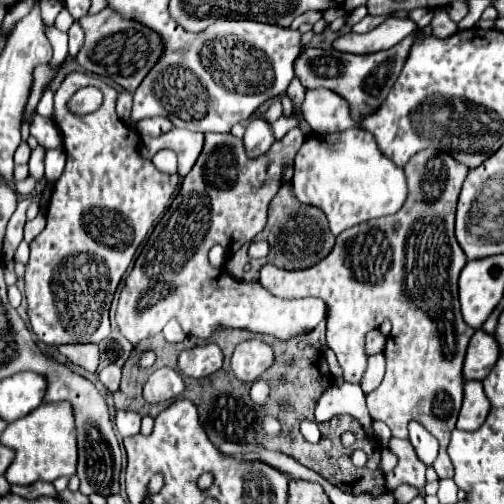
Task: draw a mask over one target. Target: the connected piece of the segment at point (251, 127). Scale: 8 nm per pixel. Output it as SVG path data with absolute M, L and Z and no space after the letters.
M264 117L252 119L246 127L246 133L244 133L242 141L244 141L244 147L246 147L246 155L250 159L256 159L256 157L264 155L270 149L270 145L274 143L270 123Z

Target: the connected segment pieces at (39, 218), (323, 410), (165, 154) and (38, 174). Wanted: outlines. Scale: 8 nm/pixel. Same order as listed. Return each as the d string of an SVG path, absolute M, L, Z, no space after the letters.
M42 209L32 221L26 221L26 225L24 225L24 241L26 241L26 243L32 243L32 239L34 239L44 227L46 227L46 213L44 213L44 209Z
M334 377L332 385L328 389L324 389L324 393L318 399L316 421L324 423L340 413L350 413L352 417L356 417L362 423L362 427L366 429L366 433L370 433L370 437L374 437L372 419L368 415L366 401L364 401L364 391L360 389L360 385L348 383L342 377Z
M162 149L152 159L154 167L162 173L176 173L176 153L172 149Z
M36 147L36 149L32 151L32 155L30 155L30 161L28 161L28 165L30 165L30 175L32 175L36 181L44 179L44 153L46 153L44 147Z

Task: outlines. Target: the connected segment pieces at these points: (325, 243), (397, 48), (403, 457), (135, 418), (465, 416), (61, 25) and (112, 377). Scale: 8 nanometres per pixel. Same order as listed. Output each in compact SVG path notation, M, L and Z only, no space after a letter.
M290 183L282 185L276 197L272 199L268 207L268 223L260 233L260 237L270 243L270 255L264 259L264 263L272 263L280 269L294 269L294 271L316 265L334 247L334 235L330 233L326 215L320 209L294 201Z
M412 35L394 45L392 49L370 53L370 55L350 55L340 51L322 51L322 49L304 49L294 61L294 75L306 89L330 89L344 97L352 109L352 119L360 123L366 115L372 115L390 93L394 81L398 79L402 65L408 57L412 45Z
M392 437L388 441L388 449L392 453L398 455L398 465L396 469L392 469L390 473L386 474L386 488L393 491L406 483L406 485L412 485L418 489L418 495L426 497L426 491L424 491L424 485L426 485L426 465L416 457L414 453L414 447L410 441L402 441L402 439L396 439Z
M118 409L116 411L116 429L118 429L118 433L122 433L122 437L140 433L140 415L134 411Z
M465 381L464 401L458 416L458 429L476 431L490 411L490 403L484 395L480 381Z
M64 7L58 14L54 25L61 31L67 32L73 23L74 19L72 18L68 10Z
M108 365L106 369L100 371L100 381L104 387L108 387L110 393L118 391L120 387L120 377L122 377L122 369L116 367L116 365Z

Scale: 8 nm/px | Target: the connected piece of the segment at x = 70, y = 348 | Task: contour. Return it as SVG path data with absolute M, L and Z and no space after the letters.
M60 345L58 351L78 367L88 371L96 371L98 367L98 345Z

